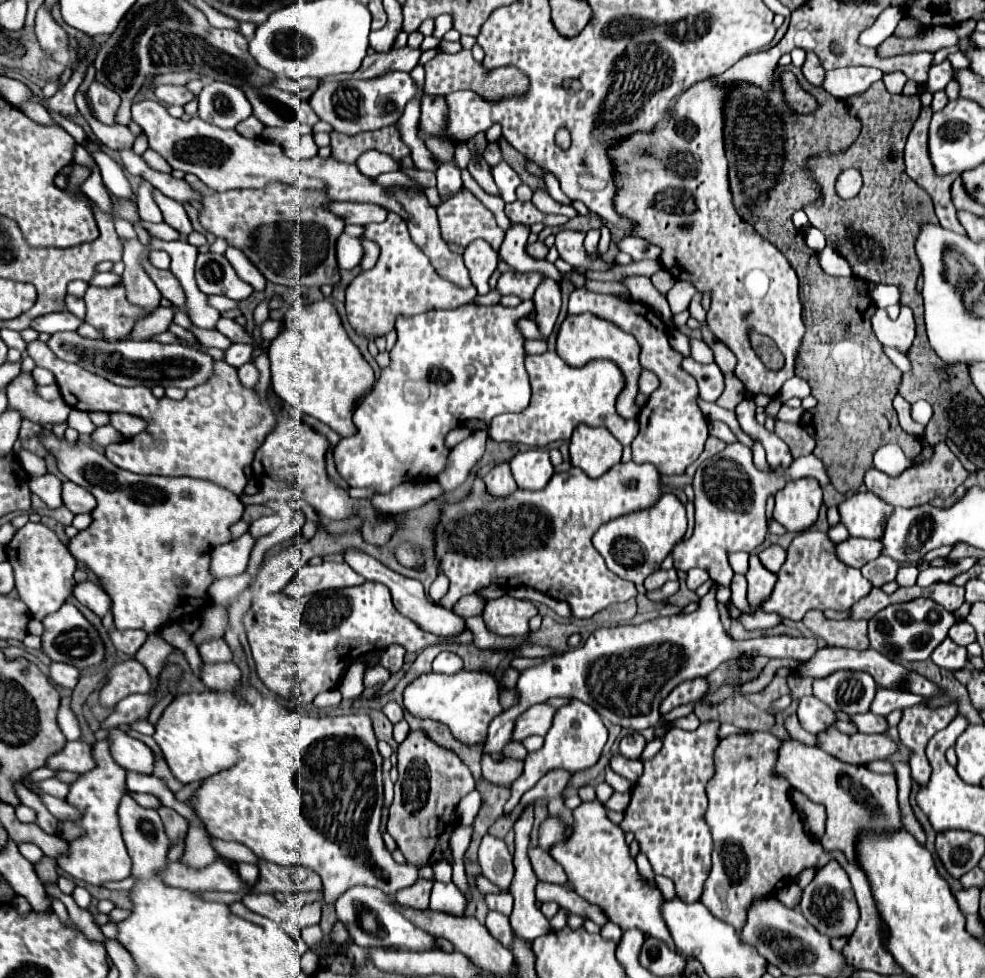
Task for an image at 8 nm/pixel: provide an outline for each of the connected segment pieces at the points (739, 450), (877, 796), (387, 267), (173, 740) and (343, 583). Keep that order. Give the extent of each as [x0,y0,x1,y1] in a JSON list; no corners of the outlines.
[[673,441,829,587],[773,739,901,863],[345,213,475,339],[155,691,257,785],[285,561,365,597]]

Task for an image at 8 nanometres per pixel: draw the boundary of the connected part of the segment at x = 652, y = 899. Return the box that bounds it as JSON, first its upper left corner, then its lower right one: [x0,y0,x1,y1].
[549,803,671,943]

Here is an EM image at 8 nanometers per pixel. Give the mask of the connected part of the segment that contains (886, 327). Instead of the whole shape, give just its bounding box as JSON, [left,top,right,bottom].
[871,305,915,353]

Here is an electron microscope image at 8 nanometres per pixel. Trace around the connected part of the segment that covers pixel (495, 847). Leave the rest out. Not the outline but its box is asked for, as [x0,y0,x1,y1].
[479,835,513,889]

